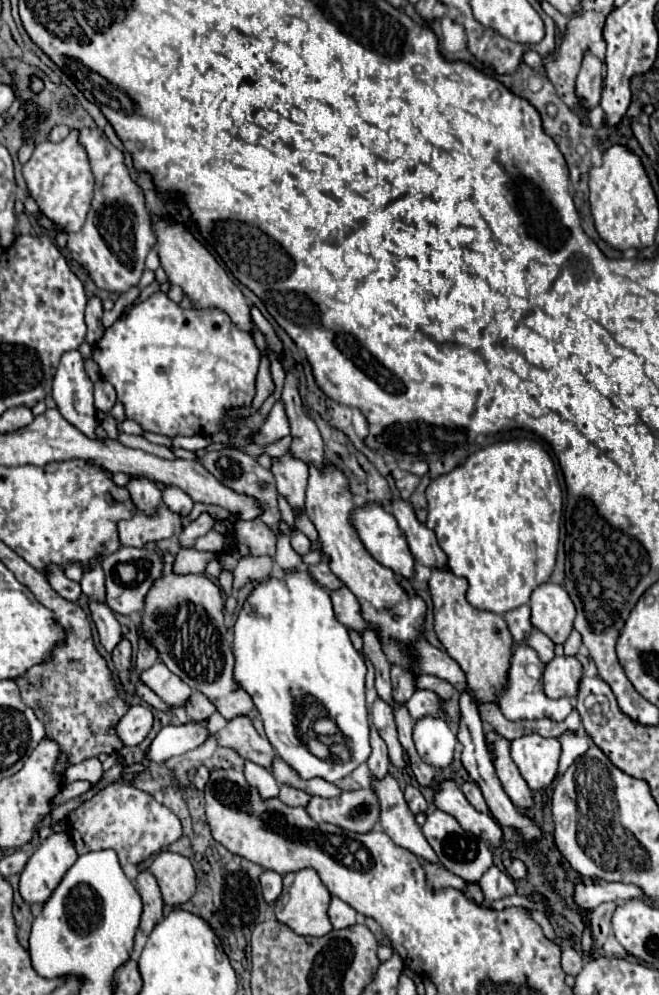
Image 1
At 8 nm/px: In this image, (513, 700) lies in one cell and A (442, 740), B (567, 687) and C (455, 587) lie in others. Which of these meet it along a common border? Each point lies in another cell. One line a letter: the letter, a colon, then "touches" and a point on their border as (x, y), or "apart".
A: apart
B: touches (544, 691)
C: touches (507, 677)

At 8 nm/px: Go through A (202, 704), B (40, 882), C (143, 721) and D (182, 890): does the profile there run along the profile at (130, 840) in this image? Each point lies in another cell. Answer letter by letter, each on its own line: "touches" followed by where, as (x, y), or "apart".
A: apart
B: touches (73, 841)
C: apart
D: touches (158, 853)

